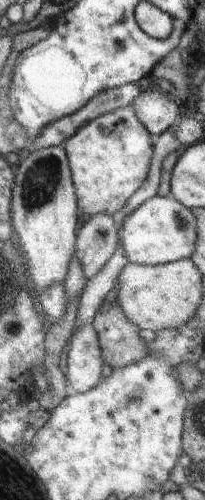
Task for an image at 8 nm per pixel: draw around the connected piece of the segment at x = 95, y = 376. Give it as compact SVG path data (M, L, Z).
M85 323L74 330L65 349L64 360L67 362L67 382L75 393L91 391L101 381L103 352L100 334L94 324Z

